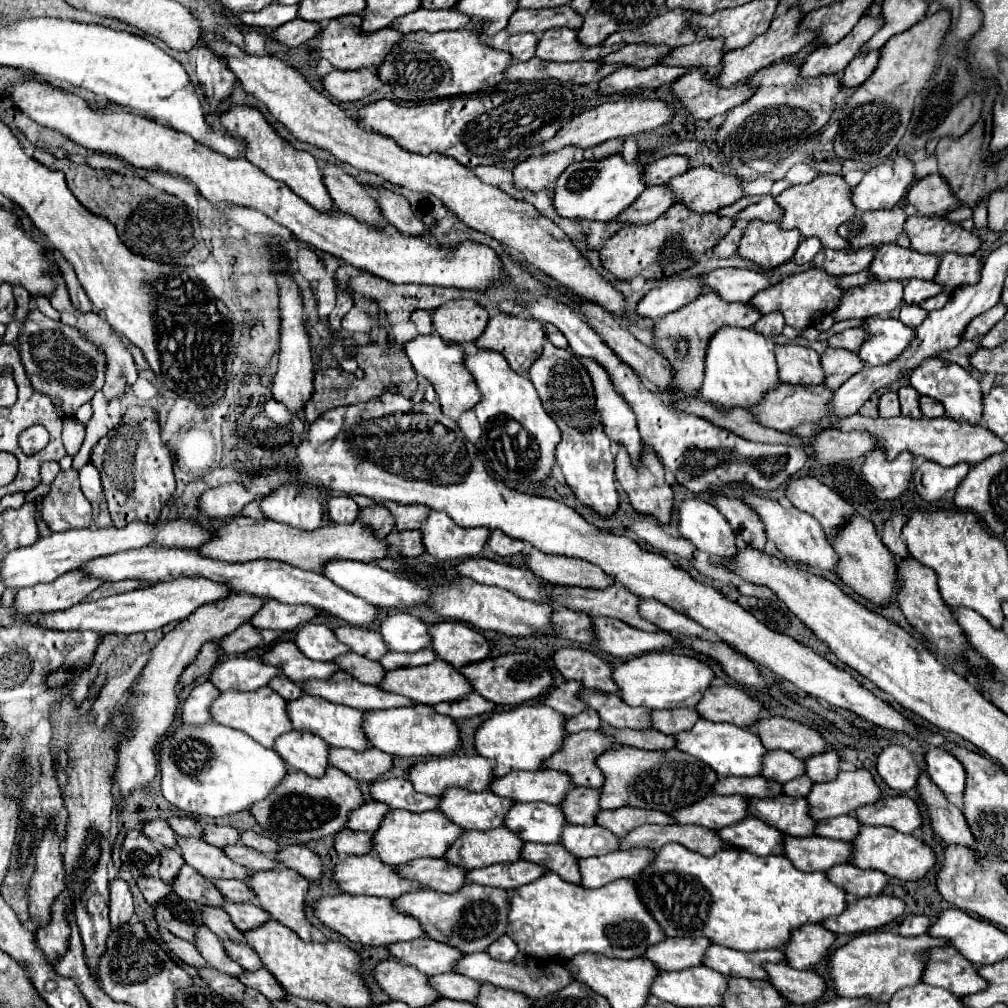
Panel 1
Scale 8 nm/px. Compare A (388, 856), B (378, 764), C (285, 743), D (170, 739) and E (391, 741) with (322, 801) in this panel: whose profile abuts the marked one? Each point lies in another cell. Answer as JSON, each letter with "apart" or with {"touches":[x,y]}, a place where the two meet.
{"A":"apart","B":{"touches":[343,772]},"C":{"touches":[309,774]},"D":{"touches":[270,792]},"E":"apart"}

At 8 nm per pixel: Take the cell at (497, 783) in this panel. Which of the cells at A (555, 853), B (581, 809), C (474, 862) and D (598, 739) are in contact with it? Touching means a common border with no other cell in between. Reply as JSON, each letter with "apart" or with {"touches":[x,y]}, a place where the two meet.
{"A":"apart","B":{"touches":[564,794]},"C":"apart","D":{"touches":[559,772]}}

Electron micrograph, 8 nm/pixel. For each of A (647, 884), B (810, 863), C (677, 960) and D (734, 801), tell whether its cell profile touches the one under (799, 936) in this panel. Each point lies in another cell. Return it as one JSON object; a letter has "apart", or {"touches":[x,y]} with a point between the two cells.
{"A":{"touches":[796,928]},"B":"apart","C":"apart","D":"apart"}

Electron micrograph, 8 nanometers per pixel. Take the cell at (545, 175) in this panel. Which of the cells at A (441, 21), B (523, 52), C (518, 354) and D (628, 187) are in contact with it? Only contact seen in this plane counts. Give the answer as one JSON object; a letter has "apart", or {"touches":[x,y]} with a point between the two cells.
{"A":"apart","B":"apart","C":"apart","D":{"touches":[565,168]}}

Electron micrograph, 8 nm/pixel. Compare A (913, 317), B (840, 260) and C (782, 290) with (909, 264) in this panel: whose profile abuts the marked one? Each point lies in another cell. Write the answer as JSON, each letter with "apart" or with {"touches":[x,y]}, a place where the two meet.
{"A":"apart","B":{"touches":[872,258]},"C":{"touches":[870,274]}}

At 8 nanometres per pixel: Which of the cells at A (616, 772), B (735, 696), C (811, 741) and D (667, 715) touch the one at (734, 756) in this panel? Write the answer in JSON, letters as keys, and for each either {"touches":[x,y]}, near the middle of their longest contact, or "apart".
{"A":{"touches":[697,759]},"B":{"touches":[723,722]},"C":{"touches":[758,737]},"D":{"touches":[688,727]}}

